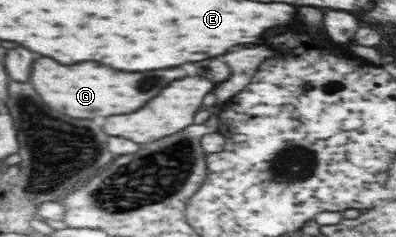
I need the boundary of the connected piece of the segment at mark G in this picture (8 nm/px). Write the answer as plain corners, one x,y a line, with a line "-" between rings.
38,58
32,64
30,74
30,82
34,90
40,94
40,98
46,102
46,106
70,118
86,118
86,120
92,120
96,116
106,118
112,114
128,114
130,110
138,110
138,106
144,106
150,98
154,98
154,94
158,94
158,90
162,90
162,86
166,86
166,82
172,82
174,78
184,78
184,70
170,68
170,70
150,70
142,74
122,74
98,62
80,62
72,66
62,66
52,58

